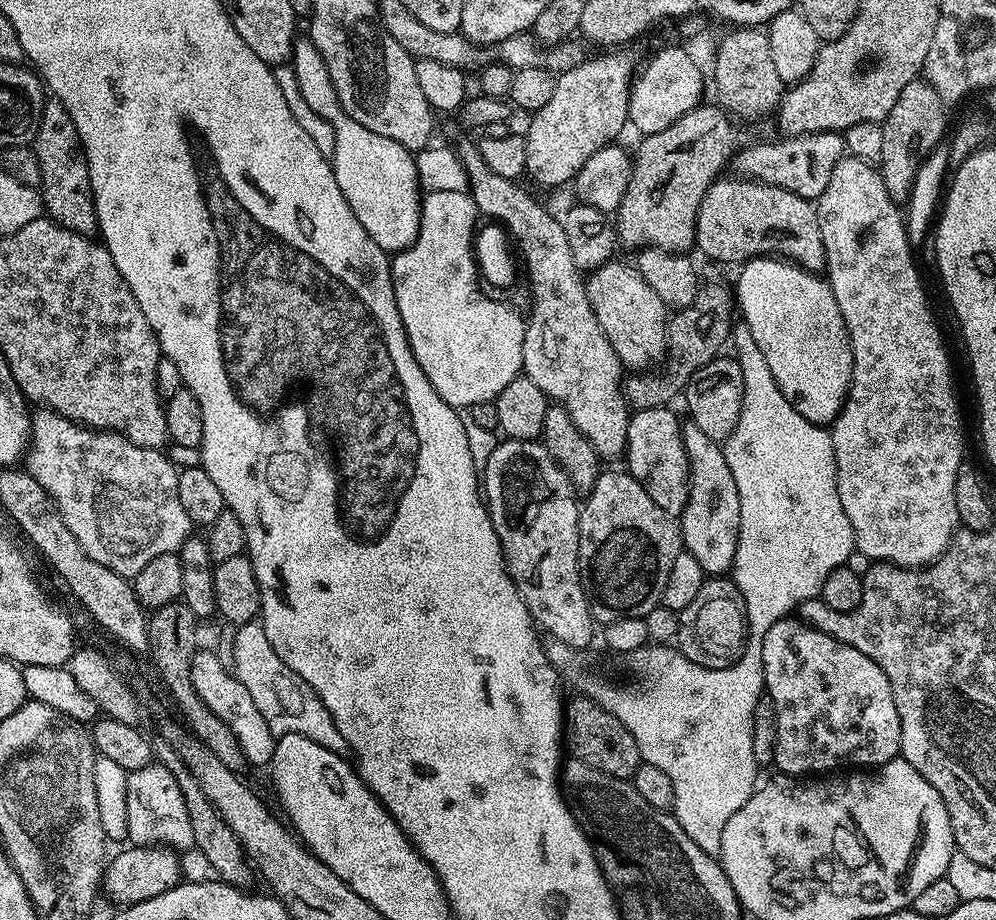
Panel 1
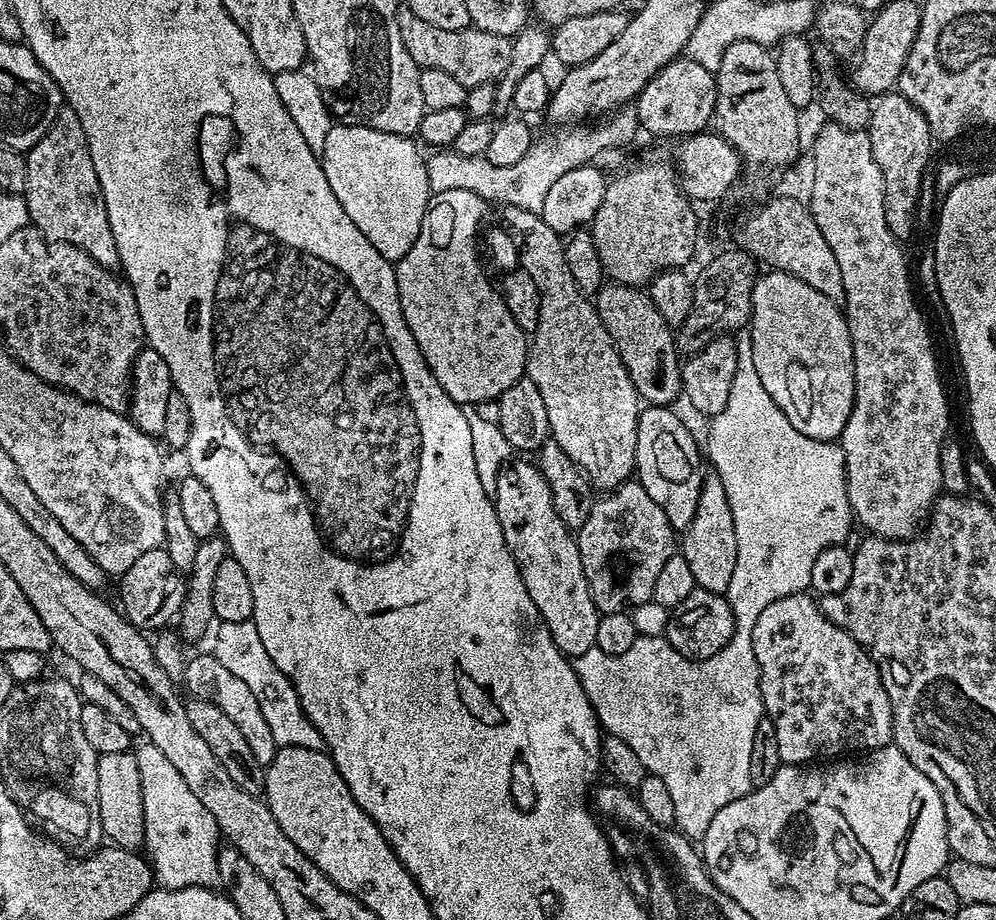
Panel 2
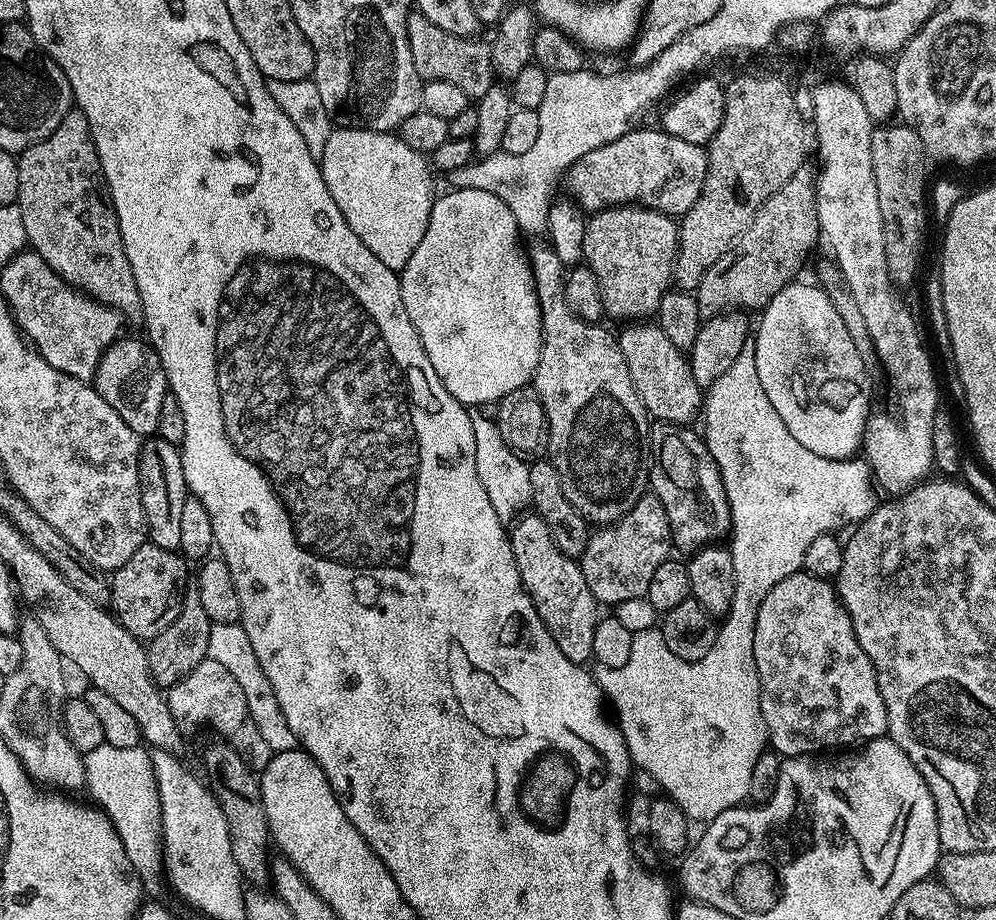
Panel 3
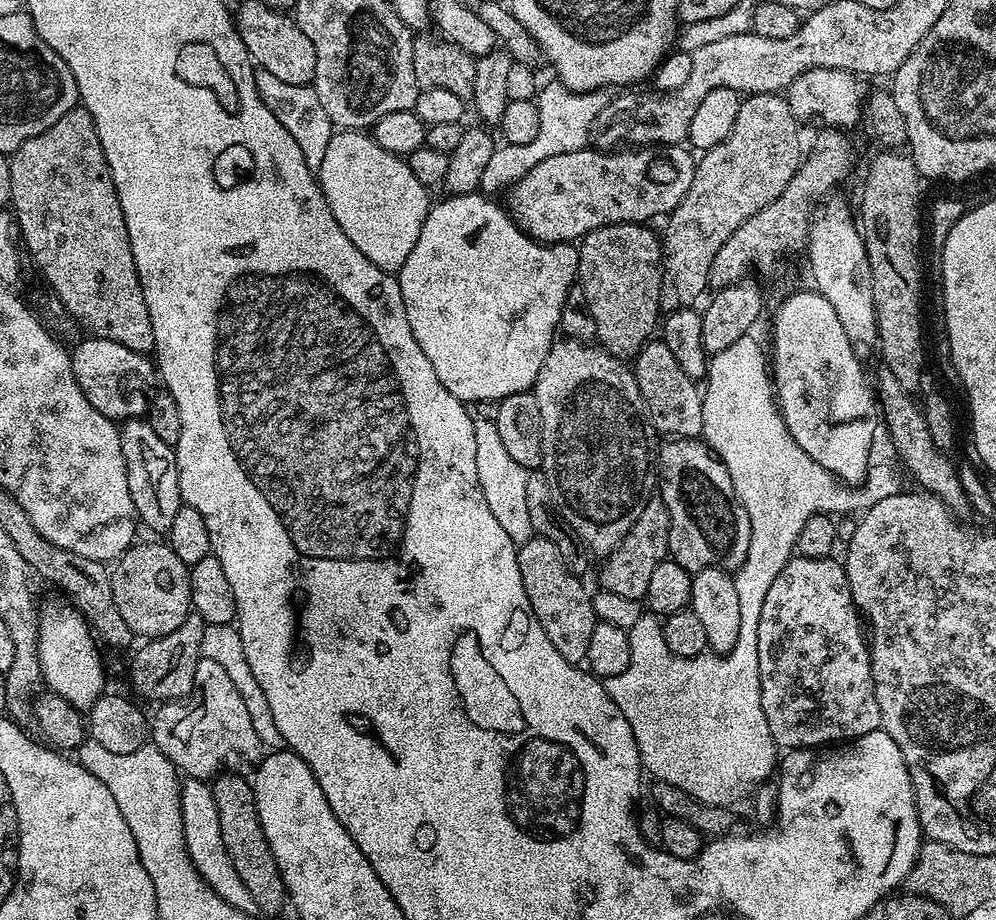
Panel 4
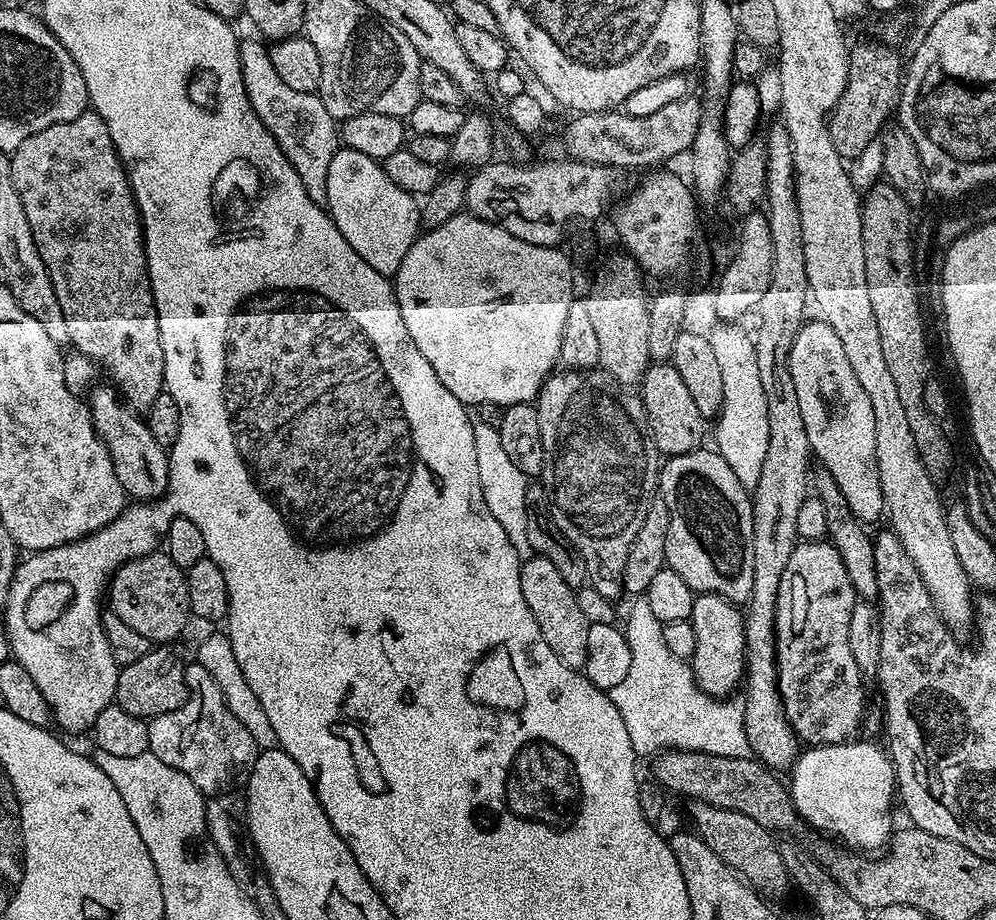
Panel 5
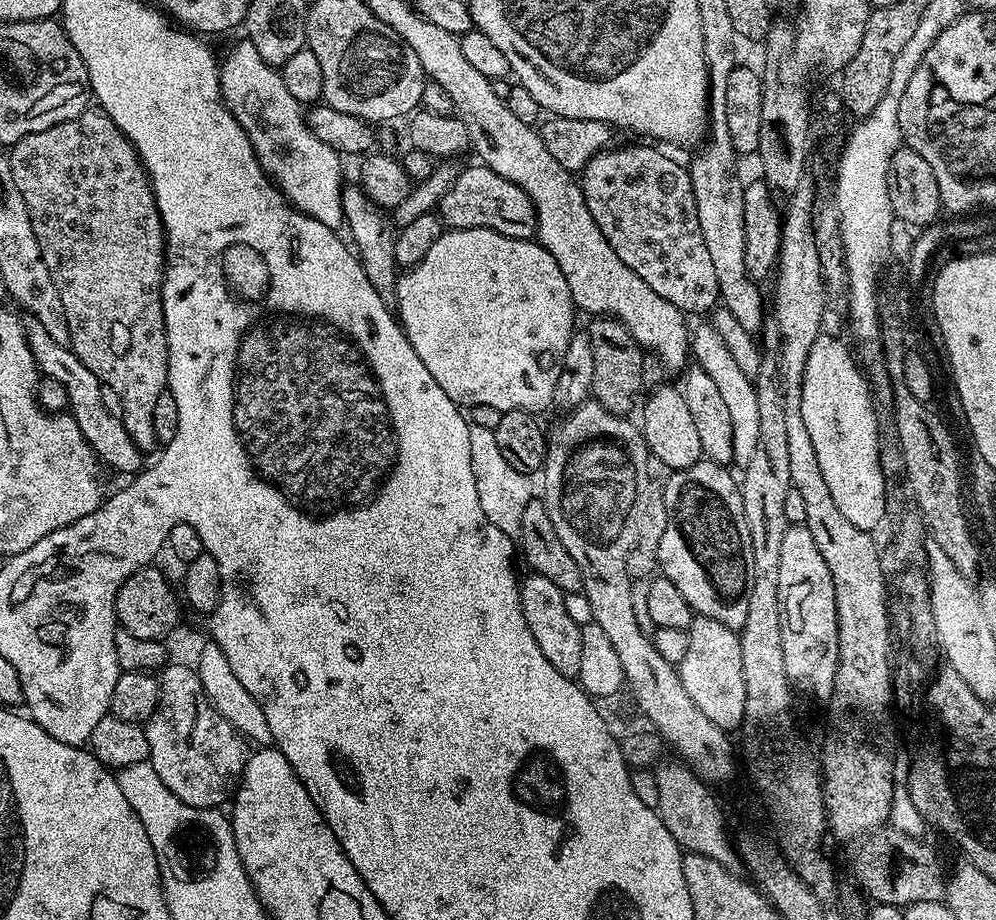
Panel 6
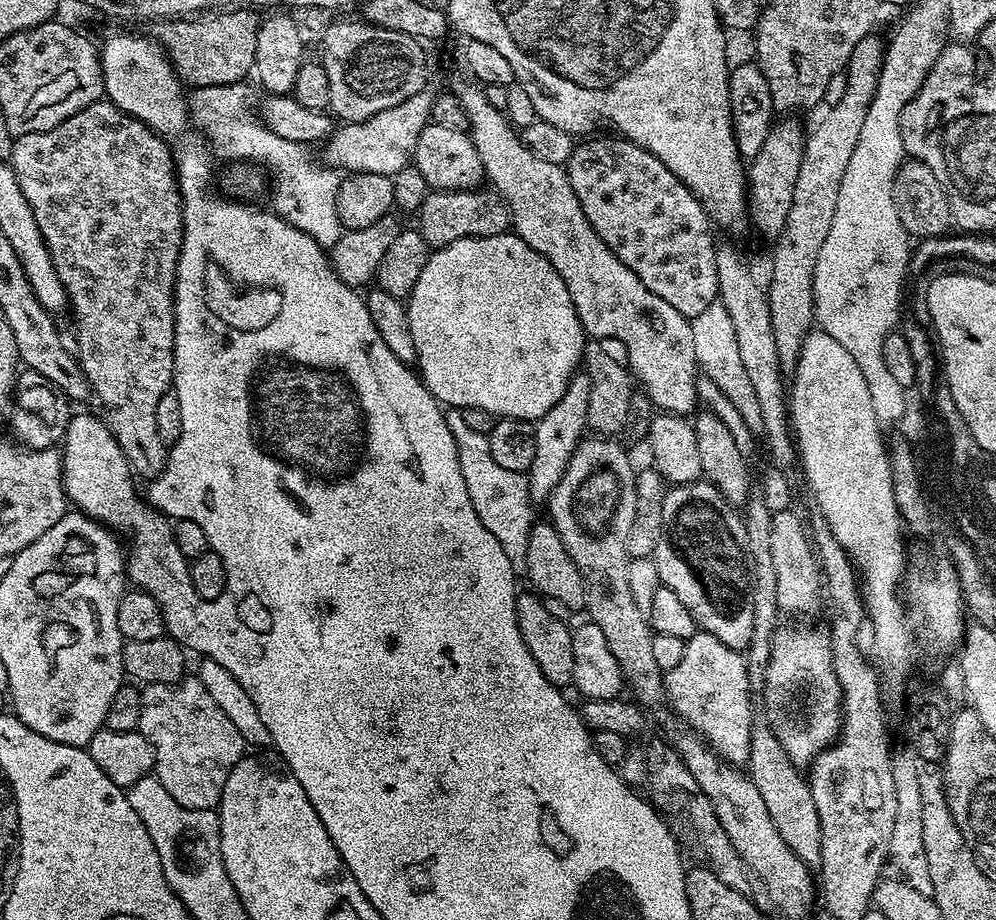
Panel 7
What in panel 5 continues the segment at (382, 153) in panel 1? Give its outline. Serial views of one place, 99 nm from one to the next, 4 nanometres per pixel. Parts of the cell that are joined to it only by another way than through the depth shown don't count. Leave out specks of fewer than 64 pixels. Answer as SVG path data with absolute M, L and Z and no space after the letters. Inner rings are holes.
M337 147L334 158L330 158L330 171L326 174L326 211L338 230L342 230L342 238L346 238L346 242L350 242L350 246L354 246L358 255L370 266L374 266L378 274L389 278L395 277L402 266L402 258L406 258L410 246L422 232L417 197L402 190L402 186L394 186L381 161L366 154L358 154L358 150L353 148Z

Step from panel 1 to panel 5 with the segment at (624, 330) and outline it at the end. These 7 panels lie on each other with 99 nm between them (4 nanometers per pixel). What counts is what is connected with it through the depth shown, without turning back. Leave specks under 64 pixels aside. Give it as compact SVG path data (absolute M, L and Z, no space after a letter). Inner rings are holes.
M649 363L644 379L638 388L638 395L644 402L648 415L648 435L656 443L656 451L667 458L694 452L705 443L704 428L706 422L698 414L698 406L689 388L682 382L676 367L670 363Z

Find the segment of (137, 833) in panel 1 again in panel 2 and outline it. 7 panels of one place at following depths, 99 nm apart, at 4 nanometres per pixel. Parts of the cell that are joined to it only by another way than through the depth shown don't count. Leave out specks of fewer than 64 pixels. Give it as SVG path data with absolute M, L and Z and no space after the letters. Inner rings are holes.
M144 742L134 755L140 767L142 802L144 803L144 842L148 848L146 859L152 866L155 883L162 888L191 888L199 886L211 889L220 879L218 854L222 847L220 828L214 822L214 814L198 802L197 796L186 786L182 774L178 774L158 746Z

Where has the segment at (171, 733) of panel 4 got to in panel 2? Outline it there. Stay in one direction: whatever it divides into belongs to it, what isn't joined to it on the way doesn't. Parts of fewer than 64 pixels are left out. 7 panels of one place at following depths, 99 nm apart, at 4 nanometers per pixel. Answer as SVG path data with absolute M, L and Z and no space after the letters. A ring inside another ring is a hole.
M205 654L205 656L196 656L193 660L191 657L184 666L183 683L188 684L189 690L192 691L191 695L195 699L214 702L218 710L226 710L226 714L230 714L230 719L237 724L238 730L242 730L242 734L246 737L250 750L254 750L254 758L259 764L267 766L274 759L278 751L274 742L274 733L266 723L254 693L247 688L246 682L241 682L232 671L226 670L226 666L222 666L222 662L218 662L216 656Z

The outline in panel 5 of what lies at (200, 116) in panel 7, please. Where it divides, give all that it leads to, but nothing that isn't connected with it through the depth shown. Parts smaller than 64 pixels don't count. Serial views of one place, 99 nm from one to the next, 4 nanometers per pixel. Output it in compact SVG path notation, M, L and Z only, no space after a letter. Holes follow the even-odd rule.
M255 39L240 40L242 82L246 86L250 106L254 114L262 118L262 126L274 134L290 166L298 170L298 178L302 178L306 194L310 194L316 204L323 205L326 201L326 174L330 171L330 158L334 158L338 147L337 121L332 119L316 92L303 92L286 86L278 70L274 70L274 62L270 62L269 45L263 39Z

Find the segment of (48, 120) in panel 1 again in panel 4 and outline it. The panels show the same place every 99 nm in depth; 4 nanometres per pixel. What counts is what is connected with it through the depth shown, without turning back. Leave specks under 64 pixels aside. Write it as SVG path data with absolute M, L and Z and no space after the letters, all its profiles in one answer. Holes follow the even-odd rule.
M83 106L71 108L58 118L58 122L54 122L54 126L42 130L42 134L34 134L34 138L26 138L26 142L11 153L8 165L12 195L10 208L19 239L26 252L28 247L33 262L40 267L45 282L64 303L65 310L82 327L89 328L88 332L93 337L113 340L132 351L151 353L154 349L154 326L150 322L150 310L146 310L146 298L142 294L134 254L130 250L126 218L122 214L91 114Z

